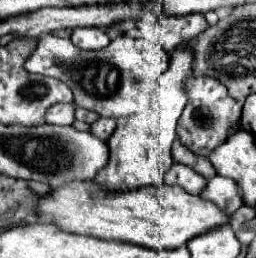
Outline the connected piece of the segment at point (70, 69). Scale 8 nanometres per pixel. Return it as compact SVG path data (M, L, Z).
M46 34L38 40L36 50L30 60L24 64L28 72L44 74L62 80L74 92L76 106L90 108L100 116L120 118L132 114L132 108L122 108L122 90L136 88L138 82L156 82L156 78L168 68L168 56L162 48L146 42L134 40L126 34L114 38L102 50L80 50L72 44L70 38L60 38L54 34Z

